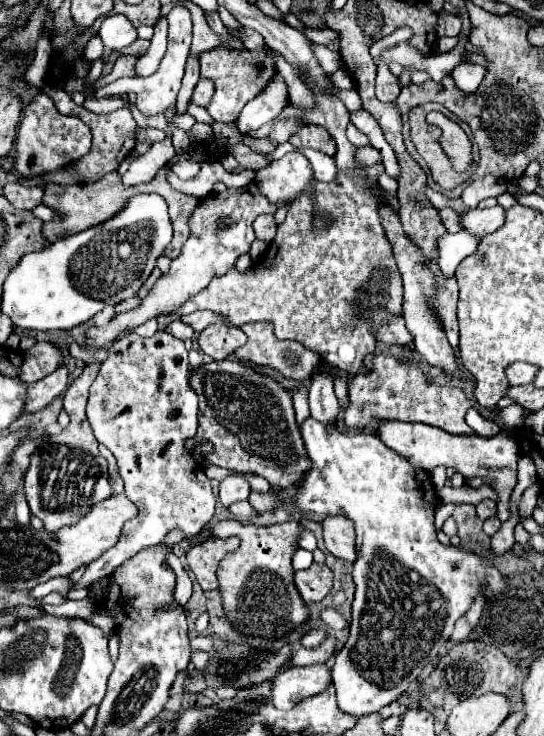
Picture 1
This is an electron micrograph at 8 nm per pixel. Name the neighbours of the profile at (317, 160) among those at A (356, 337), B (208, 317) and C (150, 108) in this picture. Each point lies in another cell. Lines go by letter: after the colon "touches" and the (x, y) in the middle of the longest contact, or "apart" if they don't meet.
A: touches (327, 182)
B: apart
C: apart

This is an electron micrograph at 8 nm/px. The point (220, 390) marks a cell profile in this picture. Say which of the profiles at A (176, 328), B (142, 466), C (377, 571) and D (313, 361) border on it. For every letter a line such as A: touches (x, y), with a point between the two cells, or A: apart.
A: apart
B: touches (197, 414)
C: touches (306, 453)
D: touches (244, 361)

